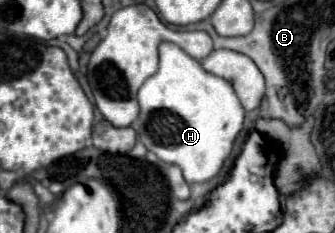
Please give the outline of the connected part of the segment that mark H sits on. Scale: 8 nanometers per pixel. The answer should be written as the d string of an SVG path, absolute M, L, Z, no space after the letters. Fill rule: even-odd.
M163 42L159 46L159 70L143 82L137 100L141 106L139 140L149 152L179 166L189 184L217 176L245 118L245 110L227 80L205 72L177 44Z

